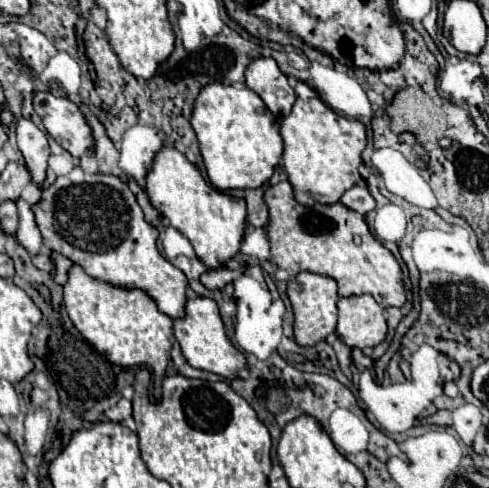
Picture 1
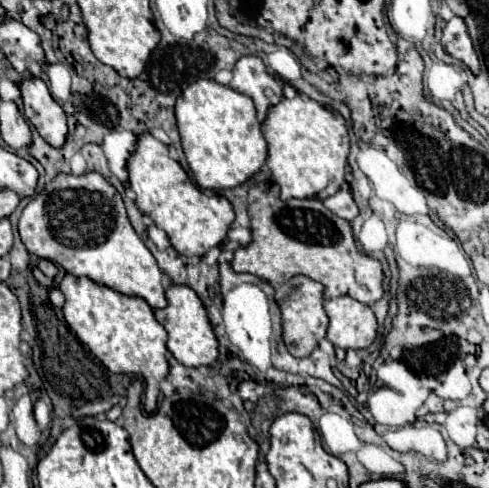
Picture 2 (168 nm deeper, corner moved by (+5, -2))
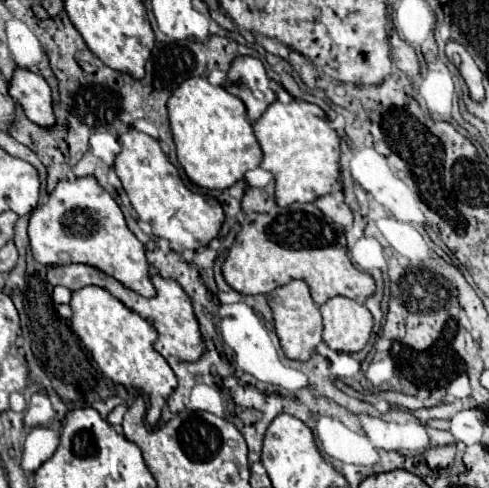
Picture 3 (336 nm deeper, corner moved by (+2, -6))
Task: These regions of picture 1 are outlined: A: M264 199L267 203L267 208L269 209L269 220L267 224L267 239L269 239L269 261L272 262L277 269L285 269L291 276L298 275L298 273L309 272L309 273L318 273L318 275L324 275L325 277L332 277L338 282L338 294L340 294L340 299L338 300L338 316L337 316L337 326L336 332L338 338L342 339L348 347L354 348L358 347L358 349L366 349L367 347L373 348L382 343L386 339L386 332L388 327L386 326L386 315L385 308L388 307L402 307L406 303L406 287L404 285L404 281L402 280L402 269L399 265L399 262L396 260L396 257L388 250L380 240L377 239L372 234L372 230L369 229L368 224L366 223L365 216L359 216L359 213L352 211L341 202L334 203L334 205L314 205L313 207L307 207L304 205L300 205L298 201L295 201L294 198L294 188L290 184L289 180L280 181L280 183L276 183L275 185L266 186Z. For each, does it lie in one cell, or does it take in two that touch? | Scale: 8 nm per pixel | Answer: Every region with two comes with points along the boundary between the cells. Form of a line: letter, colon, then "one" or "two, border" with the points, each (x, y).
A: two, border (341, 298), (343, 296), (366, 293), (384, 308)

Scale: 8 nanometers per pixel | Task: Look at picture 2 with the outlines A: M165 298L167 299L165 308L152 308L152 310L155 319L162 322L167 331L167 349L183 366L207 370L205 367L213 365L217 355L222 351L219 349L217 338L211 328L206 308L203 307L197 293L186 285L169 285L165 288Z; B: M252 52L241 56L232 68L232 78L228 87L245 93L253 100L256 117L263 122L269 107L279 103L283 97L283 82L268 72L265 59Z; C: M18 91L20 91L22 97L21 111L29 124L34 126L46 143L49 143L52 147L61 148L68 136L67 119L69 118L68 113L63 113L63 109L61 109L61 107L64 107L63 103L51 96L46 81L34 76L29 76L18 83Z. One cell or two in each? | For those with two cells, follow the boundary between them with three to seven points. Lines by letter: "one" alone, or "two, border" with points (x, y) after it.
A: one
B: one
C: one

